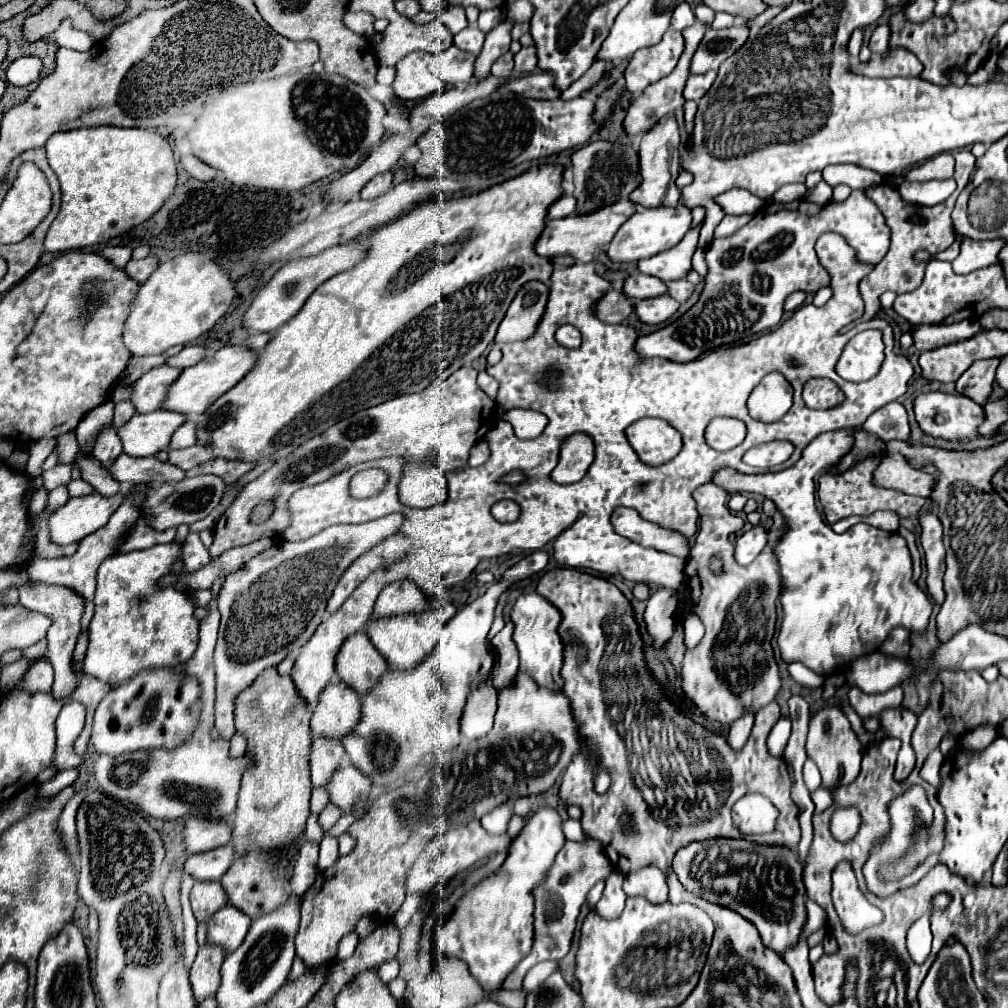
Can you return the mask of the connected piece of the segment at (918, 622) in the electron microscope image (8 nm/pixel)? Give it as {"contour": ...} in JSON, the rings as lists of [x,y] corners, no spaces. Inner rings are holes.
{"contour":[[[850,430],[826,432],[820,434],[818,440],[810,442],[810,448],[804,450],[802,458],[784,472],[738,474],[738,470],[722,468],[712,478],[712,482],[724,486],[728,494],[760,492],[764,498],[772,498],[776,502],[776,508],[782,512],[788,530],[780,536],[778,544],[774,546],[774,556],[780,564],[780,602],[784,610],[778,646],[784,662],[802,662],[806,668],[822,676],[842,670],[850,662],[850,658],[878,650],[880,644],[888,638],[888,634],[898,626],[904,626],[914,632],[924,632],[932,614],[932,604],[928,596],[920,590],[918,584],[912,582],[912,558],[906,540],[900,534],[878,530],[868,524],[856,524],[848,528],[844,534],[836,534],[816,510],[816,472],[822,472],[826,466],[838,462],[852,448],[852,442],[854,440]]]}

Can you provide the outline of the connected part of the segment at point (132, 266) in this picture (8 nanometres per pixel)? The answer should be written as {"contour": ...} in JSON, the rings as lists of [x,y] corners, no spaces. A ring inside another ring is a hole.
{"contour":[[[138,246],[136,250],[134,250],[134,254],[132,254],[132,260],[126,264],[126,274],[132,278],[132,280],[136,280],[138,284],[142,284],[142,282],[146,282],[146,278],[156,270],[156,266],[158,266],[158,260],[156,260],[156,256],[154,254],[150,254],[150,248],[148,246]]]}

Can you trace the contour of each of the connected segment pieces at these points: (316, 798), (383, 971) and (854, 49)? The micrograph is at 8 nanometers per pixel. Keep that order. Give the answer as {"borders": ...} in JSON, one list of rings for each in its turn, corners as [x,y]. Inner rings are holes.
{"borders":[[[[314,788],[312,790],[312,800],[310,800],[310,810],[312,814],[320,814],[330,802],[330,796],[326,792],[326,788]]],[[[394,958],[394,960],[390,960],[390,962],[384,962],[380,968],[378,968],[378,974],[380,974],[380,978],[382,978],[382,982],[384,984],[388,984],[388,982],[392,982],[396,976],[398,976],[398,960]]],[[[854,30],[852,38],[850,38],[850,44],[848,44],[848,52],[850,52],[852,58],[858,58],[862,42],[864,42],[864,32],[862,30]]]]}

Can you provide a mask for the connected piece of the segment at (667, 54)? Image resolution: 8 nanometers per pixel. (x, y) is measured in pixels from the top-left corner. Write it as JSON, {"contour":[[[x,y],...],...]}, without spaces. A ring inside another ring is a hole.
{"contour":[[[668,30],[658,44],[638,50],[626,68],[626,90],[630,90],[630,94],[640,94],[646,86],[668,76],[682,50],[684,38],[676,30]]]}

